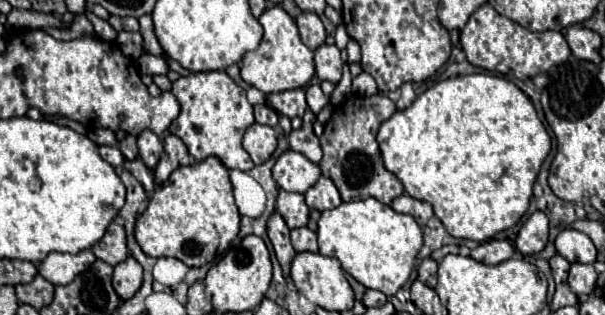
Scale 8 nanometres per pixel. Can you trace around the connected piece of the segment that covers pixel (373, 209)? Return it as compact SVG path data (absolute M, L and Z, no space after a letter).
M369 197L365 201L351 201L351 203L341 203L335 209L323 211L319 219L319 229L317 229L317 239L319 239L319 253L325 257L335 257L339 259L341 267L359 283L363 283L367 289L377 289L385 293L387 297L395 295L409 279L415 261L417 261L417 251L423 245L423 233L417 221L411 215L401 215L393 211L389 205Z

